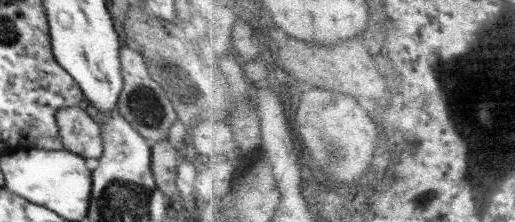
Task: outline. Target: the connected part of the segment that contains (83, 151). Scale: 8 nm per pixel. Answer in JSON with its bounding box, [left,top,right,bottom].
[55,107,102,158]

